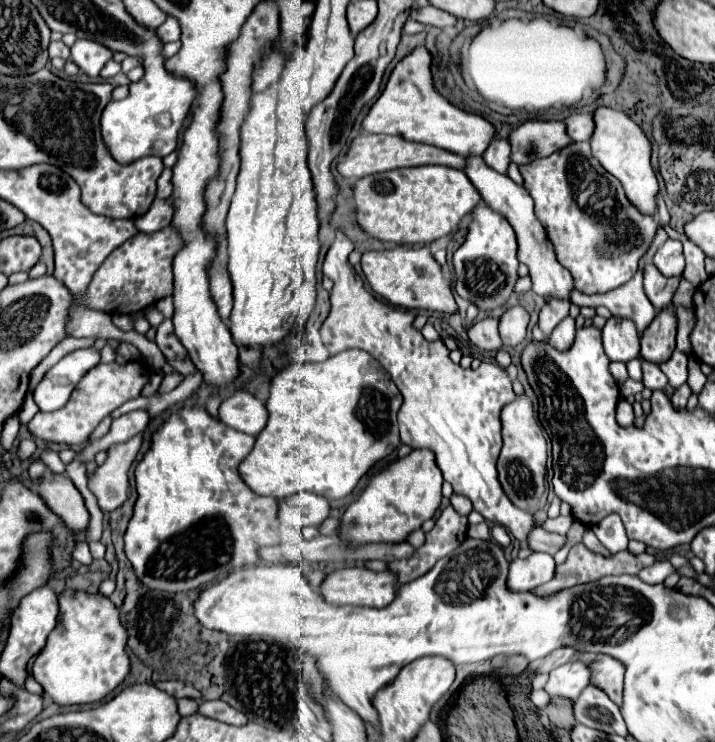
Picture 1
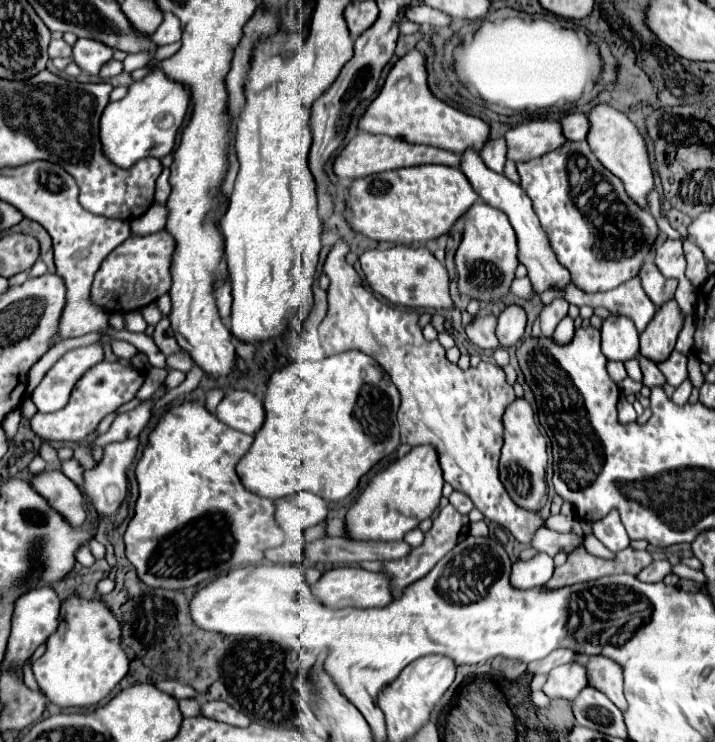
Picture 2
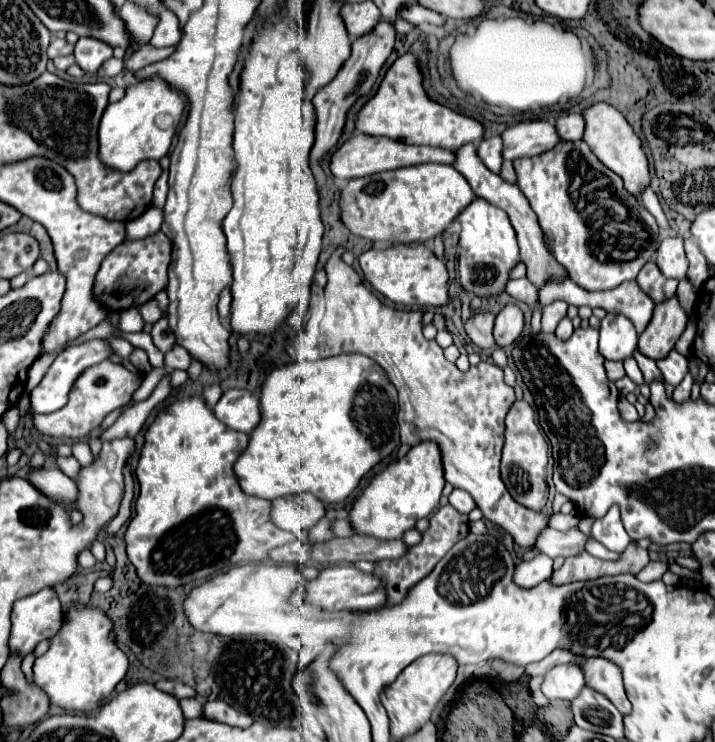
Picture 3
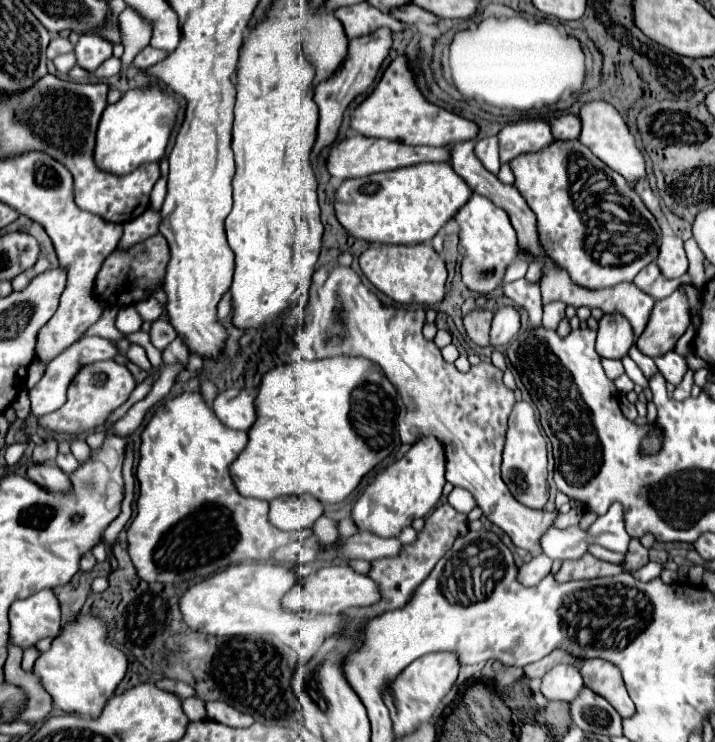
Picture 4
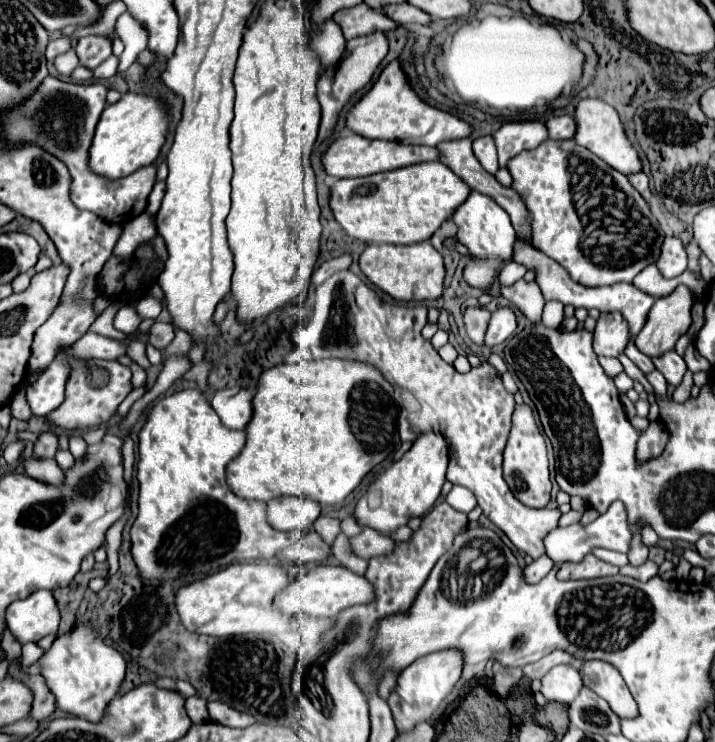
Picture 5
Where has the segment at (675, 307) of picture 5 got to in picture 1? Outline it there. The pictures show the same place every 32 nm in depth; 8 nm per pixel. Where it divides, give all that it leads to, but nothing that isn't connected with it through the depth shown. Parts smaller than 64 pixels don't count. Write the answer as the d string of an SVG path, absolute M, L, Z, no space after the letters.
M670 304L656 314L652 324L644 330L640 358L652 364L664 364L676 350L676 310Z

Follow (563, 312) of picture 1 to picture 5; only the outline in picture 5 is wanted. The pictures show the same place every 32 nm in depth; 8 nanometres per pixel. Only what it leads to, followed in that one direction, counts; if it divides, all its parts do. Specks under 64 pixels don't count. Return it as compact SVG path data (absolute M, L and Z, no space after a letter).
M547 302L542 312L542 323L546 328L558 328L564 316L564 305L561 302Z

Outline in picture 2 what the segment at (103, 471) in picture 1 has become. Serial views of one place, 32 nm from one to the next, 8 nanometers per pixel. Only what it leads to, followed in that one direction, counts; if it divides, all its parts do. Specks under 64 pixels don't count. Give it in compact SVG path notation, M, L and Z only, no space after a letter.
M138 438L114 442L104 448L104 460L84 472L84 488L100 518L118 512L128 492L126 470L138 450Z

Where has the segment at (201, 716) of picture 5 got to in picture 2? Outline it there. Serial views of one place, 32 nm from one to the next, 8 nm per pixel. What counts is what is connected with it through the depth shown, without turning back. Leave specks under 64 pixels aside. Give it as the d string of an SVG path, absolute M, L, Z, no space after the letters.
M180 700L180 712L182 716L198 716L200 714L200 702L198 700Z

